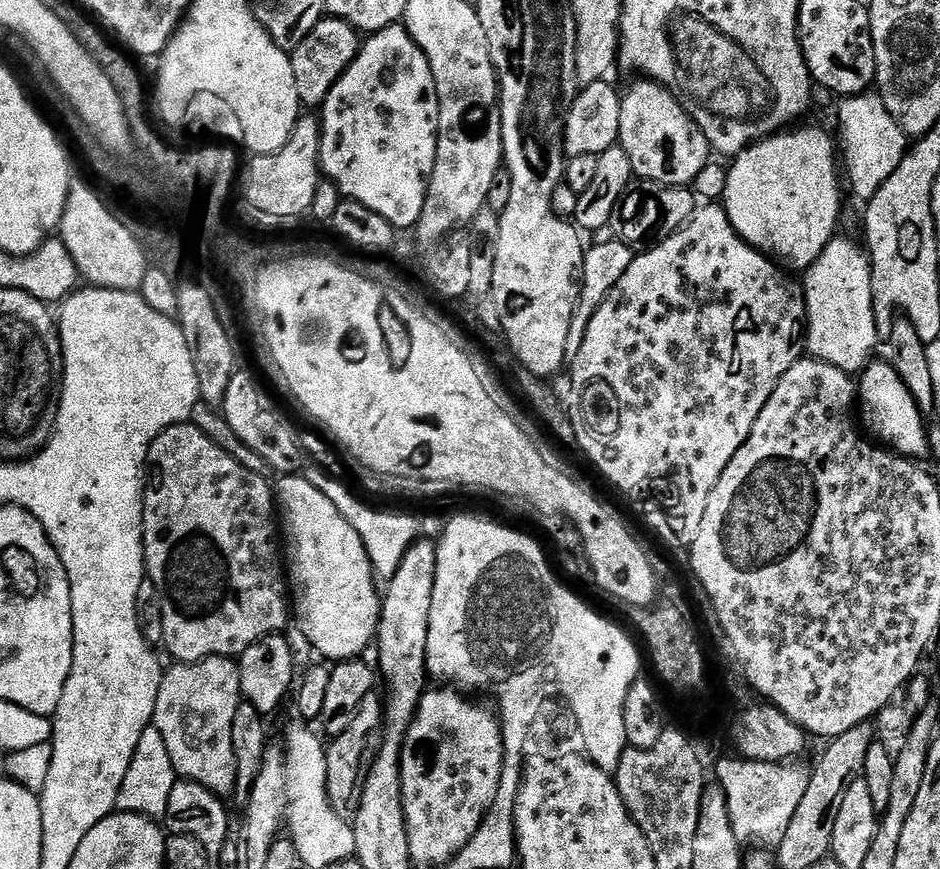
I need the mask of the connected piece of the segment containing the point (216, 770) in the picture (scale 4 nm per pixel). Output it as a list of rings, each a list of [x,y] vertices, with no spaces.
[[[211,656],[193,664],[179,662],[163,673],[152,710],[151,727],[162,738],[177,777],[204,785],[218,794],[228,792],[238,784],[236,751],[232,748],[232,723],[238,719],[236,703],[241,703],[240,684],[237,680],[237,661],[227,656]]]

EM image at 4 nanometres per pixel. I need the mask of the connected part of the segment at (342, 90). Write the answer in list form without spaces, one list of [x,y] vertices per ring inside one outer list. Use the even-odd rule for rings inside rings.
[[[393,26],[369,35],[361,43],[359,52],[324,96],[324,117],[320,120],[320,160],[324,163],[325,174],[340,187],[340,192],[344,195],[341,197],[375,213],[384,222],[404,220],[411,212],[411,216],[413,215],[424,179],[423,146],[429,138],[430,104],[429,101],[424,101],[424,88],[420,85],[419,78],[412,73],[407,58],[400,53],[404,48],[400,36],[402,38],[401,29]]]

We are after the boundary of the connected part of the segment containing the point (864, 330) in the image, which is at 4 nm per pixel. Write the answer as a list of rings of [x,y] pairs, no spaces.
[[[837,239],[835,243],[831,246],[824,249],[823,255],[817,257],[815,261],[813,261],[812,265],[807,268],[807,270],[803,273],[804,276],[804,308],[802,304],[802,316],[808,319],[808,352],[807,355],[809,357],[815,358],[817,360],[821,360],[823,364],[829,364],[834,368],[839,368],[842,372],[847,372],[849,374],[854,374],[860,369],[865,367],[865,364],[869,361],[868,355],[872,352],[872,343],[875,342],[876,336],[872,333],[872,312],[873,309],[870,307],[870,264],[866,259],[865,253],[863,251],[860,252],[855,248],[854,245],[850,244],[846,240]]]

